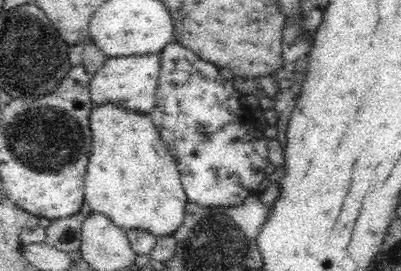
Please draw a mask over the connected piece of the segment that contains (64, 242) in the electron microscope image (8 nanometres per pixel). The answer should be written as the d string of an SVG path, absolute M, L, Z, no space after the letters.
M74 213L72 216L53 219L51 224L46 228L48 245L72 252L78 250L81 243L81 226L84 220L83 213Z

